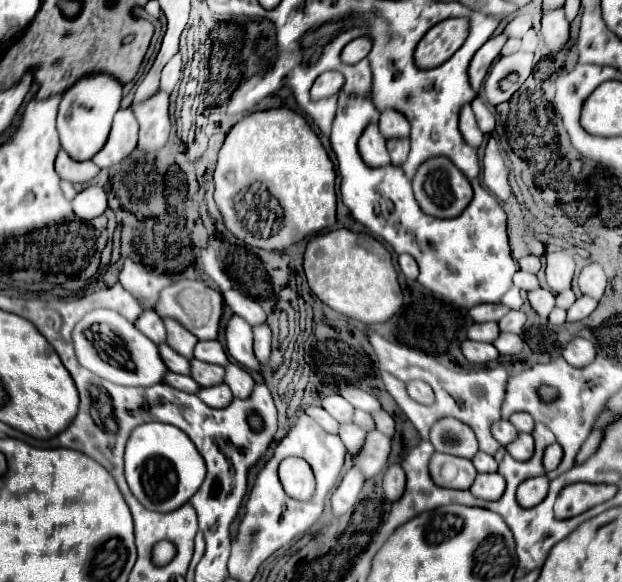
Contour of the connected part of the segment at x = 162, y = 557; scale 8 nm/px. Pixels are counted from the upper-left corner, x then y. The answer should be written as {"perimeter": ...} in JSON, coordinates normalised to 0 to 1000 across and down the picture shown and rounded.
{"perimeter":[[[257,928],[244,942],[244,966],[251,973],[267,973],[267,966],[273,966],[280,955],[283,955],[283,938],[270,928]]]}

